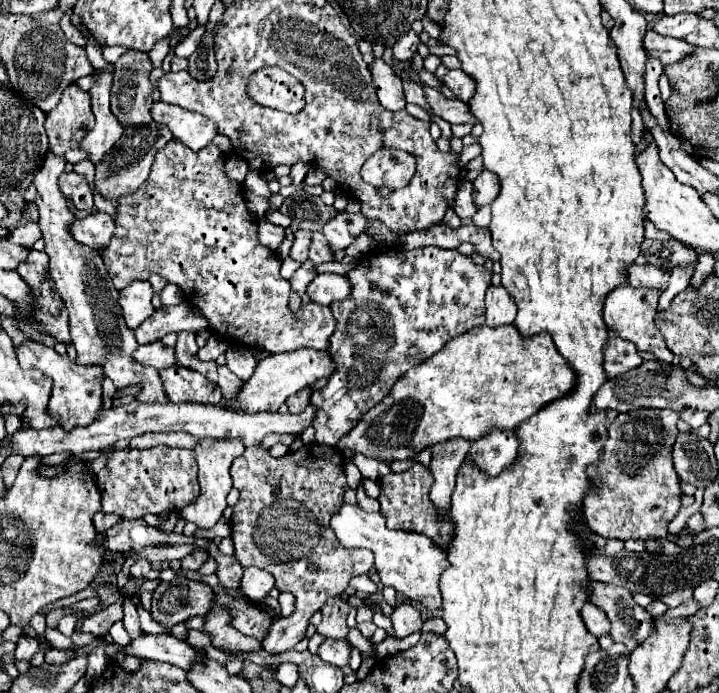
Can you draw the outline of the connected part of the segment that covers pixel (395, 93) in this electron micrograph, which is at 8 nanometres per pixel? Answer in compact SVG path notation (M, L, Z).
M375 59L371 73L373 73L373 83L377 87L379 103L387 111L405 109L407 103L403 95L403 85L401 85L401 79L395 75L395 71L383 59Z

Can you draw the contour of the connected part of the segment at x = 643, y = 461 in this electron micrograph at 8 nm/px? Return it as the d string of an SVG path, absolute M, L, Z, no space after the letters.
M635 409L627 413L619 413L611 423L603 453L599 463L589 465L589 491L583 499L585 521L597 535L605 539L647 539L647 537L667 537L667 523L677 515L681 507L681 489L679 477L673 469L673 459L669 457L669 449L677 437L677 413L669 409Z

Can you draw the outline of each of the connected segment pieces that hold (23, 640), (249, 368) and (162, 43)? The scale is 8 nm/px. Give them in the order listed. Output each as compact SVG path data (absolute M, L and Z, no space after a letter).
M21 635L19 641L17 641L17 649L15 649L15 657L17 659L25 659L25 661L31 661L31 657L39 651L39 643L33 639L33 637L27 637L27 635Z
M227 349L225 357L227 357L227 367L239 379L247 381L253 375L257 361L255 361L255 357L253 357L253 353L249 349Z
M169 34L162 40L158 41L154 47L148 52L148 56L152 61L153 68L161 67L163 60L171 49Z

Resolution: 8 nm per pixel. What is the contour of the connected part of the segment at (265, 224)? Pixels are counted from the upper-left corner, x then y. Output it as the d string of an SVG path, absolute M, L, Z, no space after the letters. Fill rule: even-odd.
M261 219L259 221L259 237L261 237L261 245L277 251L277 247L285 239L285 229L271 225L267 219Z

